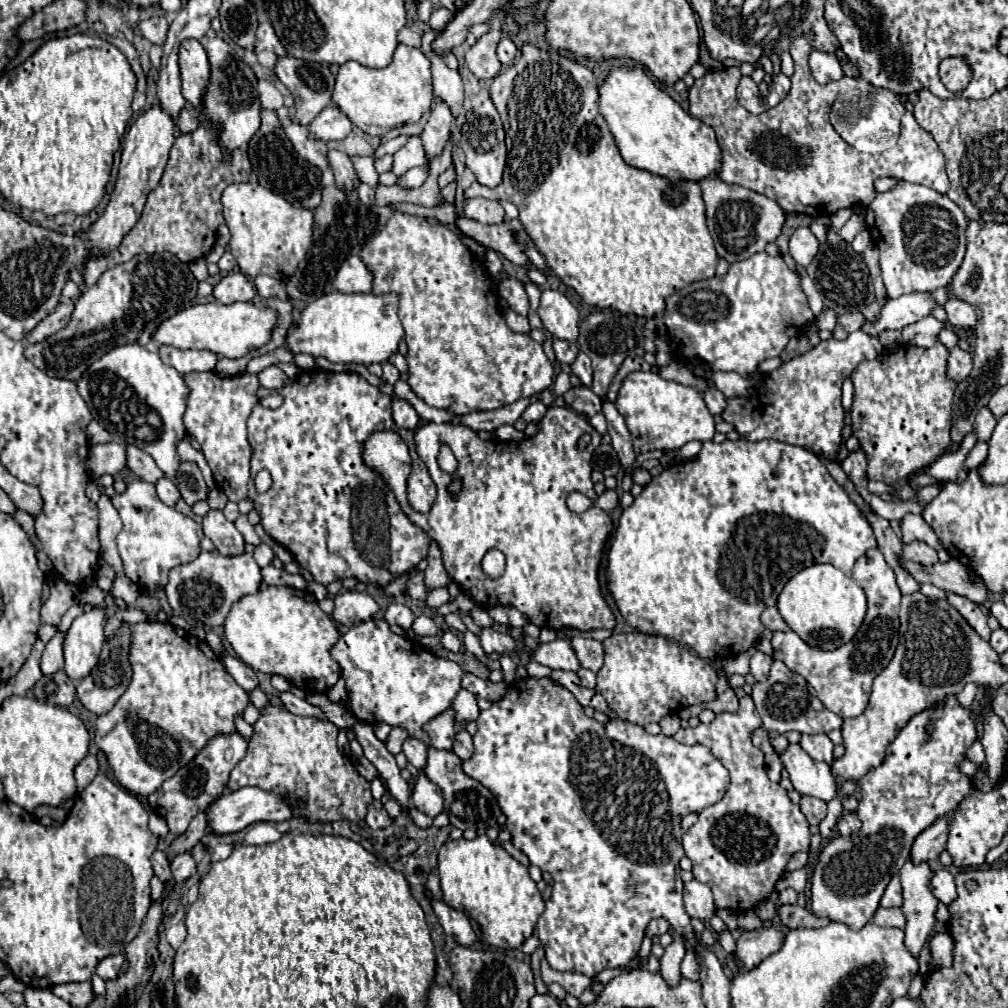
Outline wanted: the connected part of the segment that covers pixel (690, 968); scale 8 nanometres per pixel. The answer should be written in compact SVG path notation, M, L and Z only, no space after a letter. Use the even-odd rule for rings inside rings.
M694 949L686 951L686 957L682 961L682 977L690 979L690 981L698 981L698 977L700 977L700 965L696 961Z

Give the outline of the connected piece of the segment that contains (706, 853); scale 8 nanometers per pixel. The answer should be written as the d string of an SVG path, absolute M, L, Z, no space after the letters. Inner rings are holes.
M744 695L740 699L738 713L718 713L712 723L698 725L694 729L692 727L680 729L674 735L676 741L686 743L686 745L694 745L694 743L708 745L712 749L712 753L716 753L716 757L720 757L720 761L724 761L724 767L730 771L728 793L724 795L722 801L706 807L698 815L698 821L684 833L682 845L684 845L686 857L692 861L694 877L712 889L716 907L728 909L734 913L754 909L760 901L768 899L774 891L776 881L784 875L788 859L796 851L808 851L808 847L810 847L810 831L808 831L806 817L802 815L800 807L790 801L786 789L782 789L780 783L772 783L768 779L766 767L764 767L764 753L752 745L750 733L760 725L762 725L762 721L760 721L760 715L756 713L752 697Z

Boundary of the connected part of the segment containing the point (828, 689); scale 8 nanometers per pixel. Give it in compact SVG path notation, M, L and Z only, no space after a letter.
M868 549L864 557L860 557L852 569L854 581L864 589L868 597L868 613L862 621L862 627L854 635L854 639L834 651L822 651L806 645L794 631L774 633L772 647L774 659L780 659L792 669L800 673L818 693L820 701L832 709L836 715L844 717L858 717L870 697L870 687L874 677L890 663L898 645L898 611L900 611L900 589L896 585L894 569L886 563L878 549Z

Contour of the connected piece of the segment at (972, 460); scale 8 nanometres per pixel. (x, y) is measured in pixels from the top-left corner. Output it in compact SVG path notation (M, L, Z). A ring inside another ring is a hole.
M978 443L978 445L968 453L968 457L966 457L966 469L978 467L978 465L984 461L986 453L988 453L988 443Z

